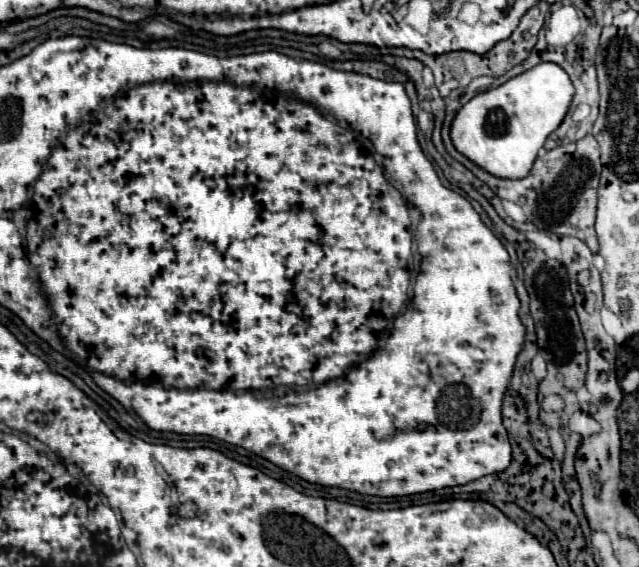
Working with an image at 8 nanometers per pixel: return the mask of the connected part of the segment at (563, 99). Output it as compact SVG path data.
M542 62L542 64L526 70L524 74L510 78L502 86L480 92L470 102L466 102L458 110L456 118L452 120L450 138L462 156L466 156L468 160L472 160L476 166L490 172L492 176L524 178L524 176L528 176L528 172L538 156L538 150L544 146L544 140L548 138L548 134L554 132L554 128L558 128L558 124L564 120L564 116L570 108L572 96L574 96L574 86L572 86L568 74L558 64Z

